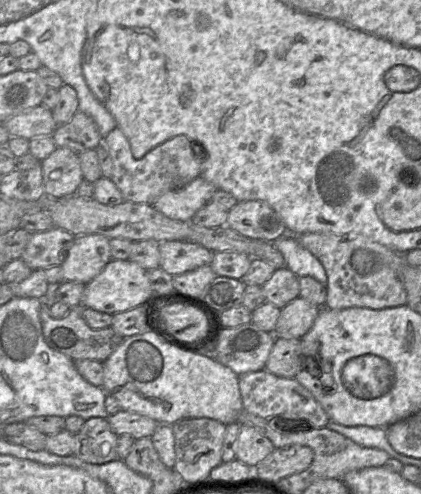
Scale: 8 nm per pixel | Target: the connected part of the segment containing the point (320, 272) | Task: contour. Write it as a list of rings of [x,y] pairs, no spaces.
[[[285,234],[272,241],[274,247],[283,255],[285,268],[298,277],[311,276],[326,286],[327,275],[321,262],[296,239],[295,235]]]

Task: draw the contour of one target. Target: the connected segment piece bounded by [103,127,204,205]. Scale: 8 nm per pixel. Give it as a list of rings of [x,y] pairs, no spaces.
[[[119,127],[114,128],[103,138],[103,144],[113,161],[113,171],[110,179],[120,190],[124,201],[134,203],[153,205],[163,194],[186,186],[200,176],[204,162],[204,155],[194,153],[191,140],[184,135],[165,141],[140,159],[133,157],[129,141]]]

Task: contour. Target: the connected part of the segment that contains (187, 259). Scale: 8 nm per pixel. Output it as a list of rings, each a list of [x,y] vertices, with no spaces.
[[[192,241],[160,243],[160,268],[171,276],[210,264],[214,252]]]

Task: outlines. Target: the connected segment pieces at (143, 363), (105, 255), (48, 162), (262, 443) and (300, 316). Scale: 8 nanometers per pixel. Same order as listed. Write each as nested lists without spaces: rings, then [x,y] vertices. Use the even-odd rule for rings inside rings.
[[[151,331],[125,338],[104,361],[102,389],[114,397],[122,410],[138,413],[155,420],[159,425],[191,418],[210,418],[225,425],[237,422],[243,403],[239,389],[239,375],[215,359],[188,352],[164,342]]]
[[[98,234],[77,236],[60,265],[62,281],[88,284],[111,260],[108,238]]]
[[[56,147],[41,161],[41,166],[45,196],[64,198],[76,195],[84,179],[78,153],[66,147]]]
[[[240,425],[236,451],[236,459],[240,462],[250,467],[255,467],[274,449],[272,442],[257,428]]]
[[[298,296],[281,309],[275,337],[300,339],[311,328],[320,310],[320,307]]]

